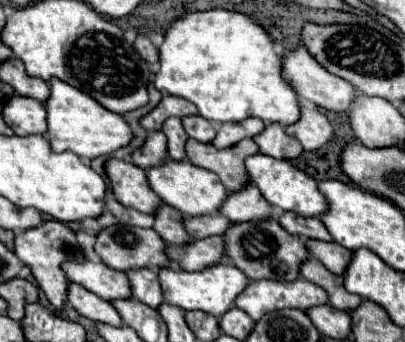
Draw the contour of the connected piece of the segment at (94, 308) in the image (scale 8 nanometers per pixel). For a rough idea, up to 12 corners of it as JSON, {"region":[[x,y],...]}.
{"region":[[70,281],[68,301],[84,317],[122,325],[118,311]]}

